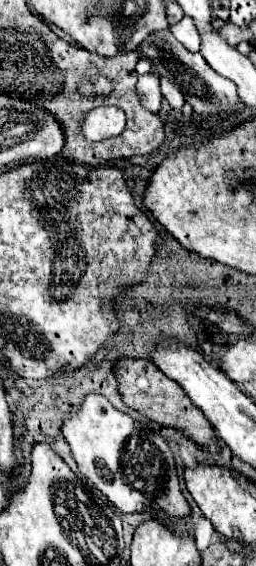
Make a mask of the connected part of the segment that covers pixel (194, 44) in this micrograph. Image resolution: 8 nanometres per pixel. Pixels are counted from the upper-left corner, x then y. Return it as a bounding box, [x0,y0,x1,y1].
[171,19,201,51]

